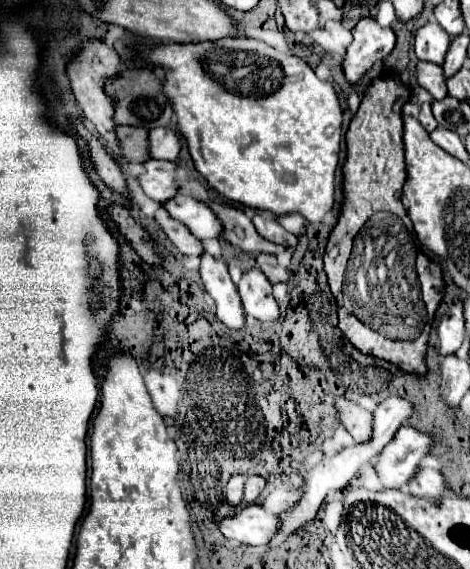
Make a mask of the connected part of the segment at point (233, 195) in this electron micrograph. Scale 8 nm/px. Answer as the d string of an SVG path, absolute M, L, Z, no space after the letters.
M226 36L226 38L218 38L214 42L208 40L208 42L188 42L188 44L156 44L156 46L144 46L142 56L150 64L160 66L164 70L162 90L164 90L164 96L170 100L172 110L178 118L178 130L184 136L186 144L190 144L190 150L196 150L204 158L206 168L200 170L200 174L206 178L206 182L216 192L220 192L224 198L228 198L232 202L238 202L238 204L244 204L244 206L256 208L256 210L268 210L276 216L298 212L308 222L320 222L324 218L324 214L332 208L332 202L334 202L334 170L338 164L338 152L340 152L340 140L342 140L342 130L340 130L342 110L340 110L338 96L330 82L320 80L302 58L278 52L276 48L272 48L266 42L256 40L256 38Z

